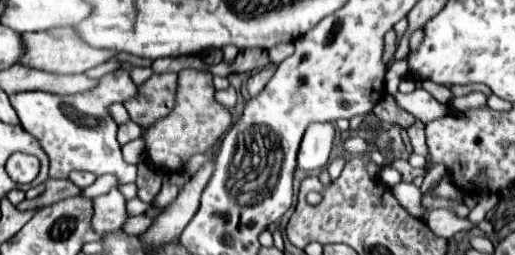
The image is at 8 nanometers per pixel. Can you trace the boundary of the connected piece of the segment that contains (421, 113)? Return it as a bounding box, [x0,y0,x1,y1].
[394,88,448,124]

